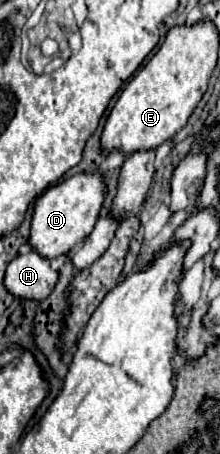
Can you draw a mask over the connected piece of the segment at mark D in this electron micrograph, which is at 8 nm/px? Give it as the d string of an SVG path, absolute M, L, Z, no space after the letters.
M100 171L94 173L78 173L62 183L50 187L34 207L32 227L30 227L30 243L32 247L46 259L54 259L62 253L72 251L80 241L84 241L90 231L94 229L104 197L106 197L106 183Z

